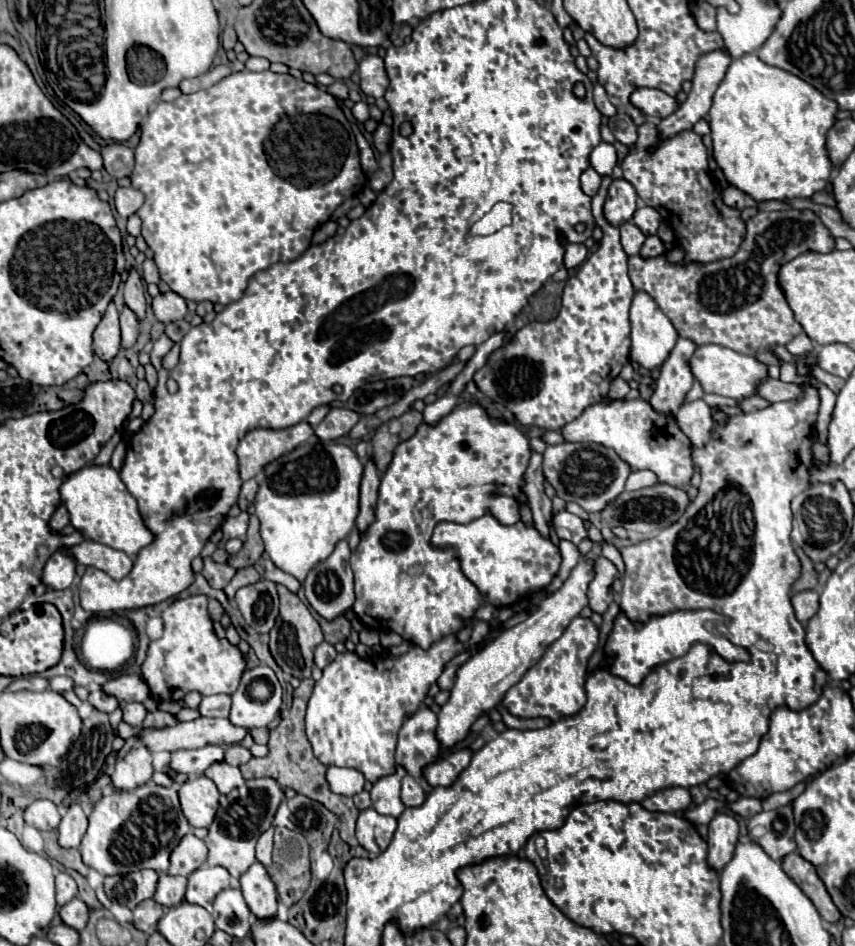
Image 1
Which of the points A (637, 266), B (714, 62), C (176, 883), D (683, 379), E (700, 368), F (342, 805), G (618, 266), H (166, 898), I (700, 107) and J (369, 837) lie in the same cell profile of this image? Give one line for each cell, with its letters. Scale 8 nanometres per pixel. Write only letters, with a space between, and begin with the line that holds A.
A
B I
C H
D
E
F
G
J

